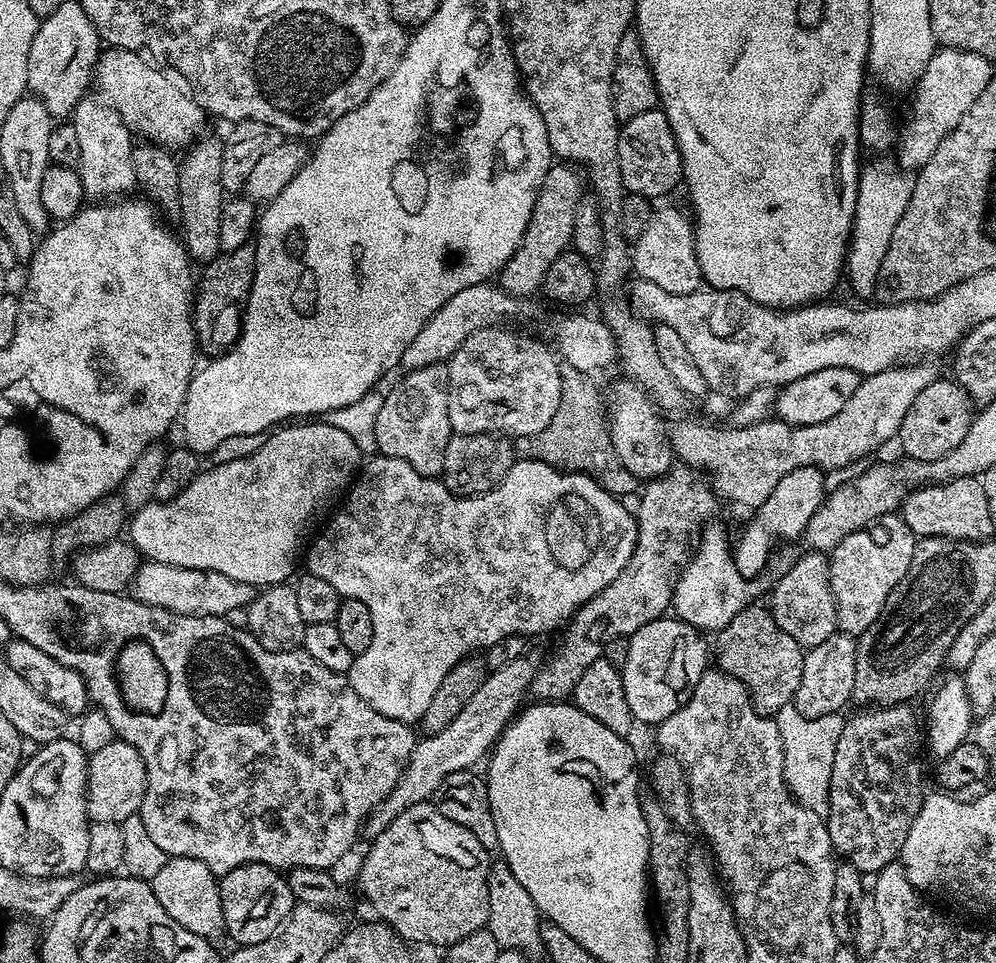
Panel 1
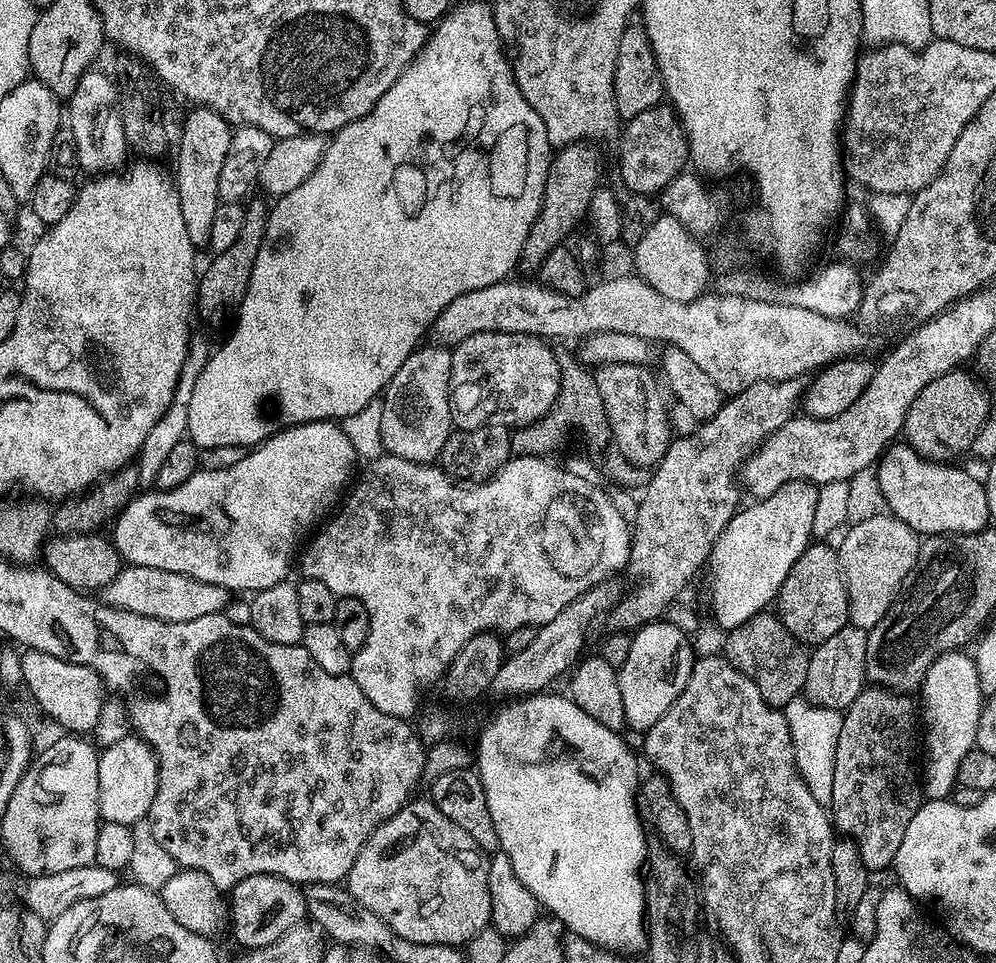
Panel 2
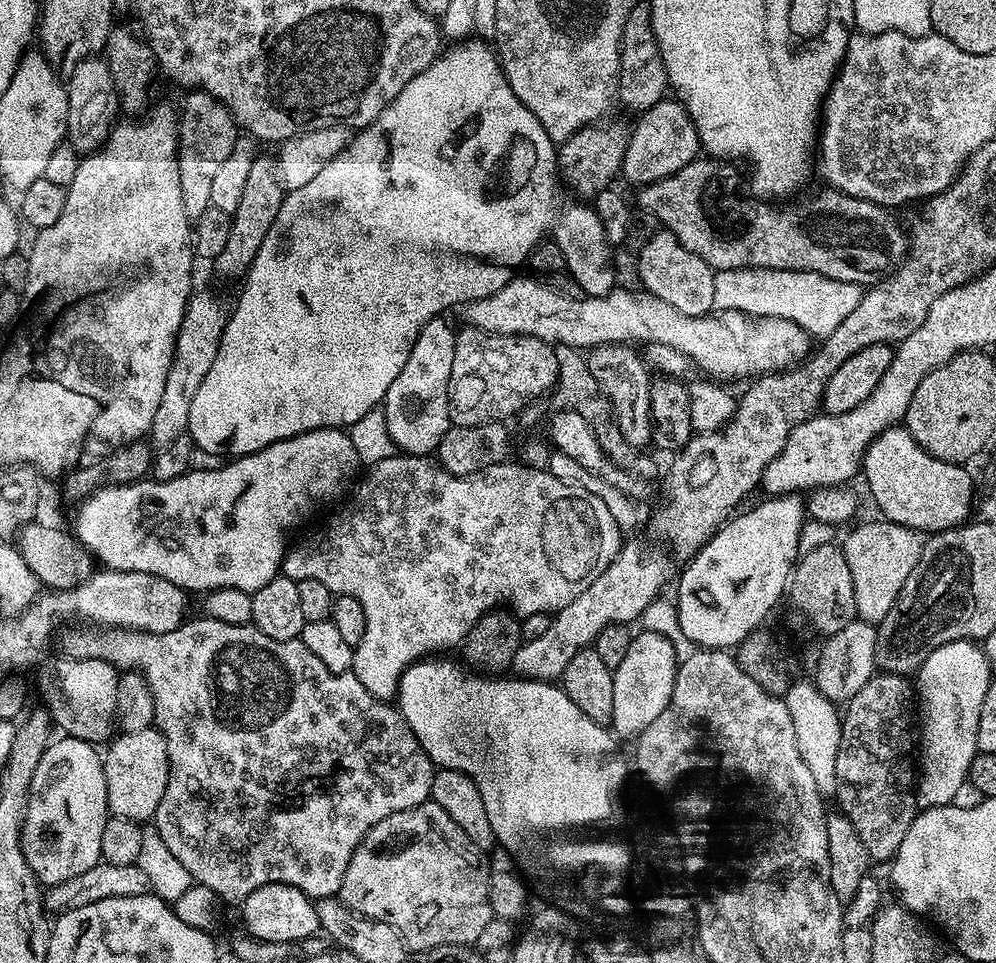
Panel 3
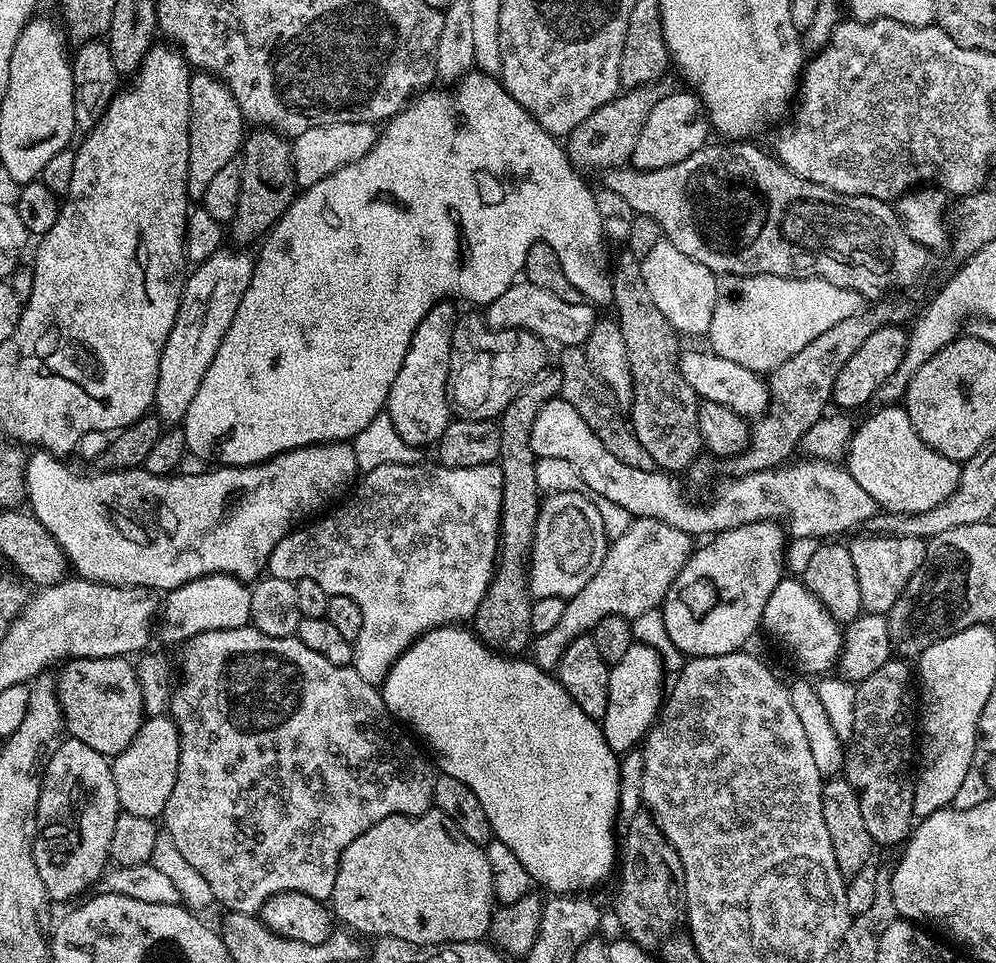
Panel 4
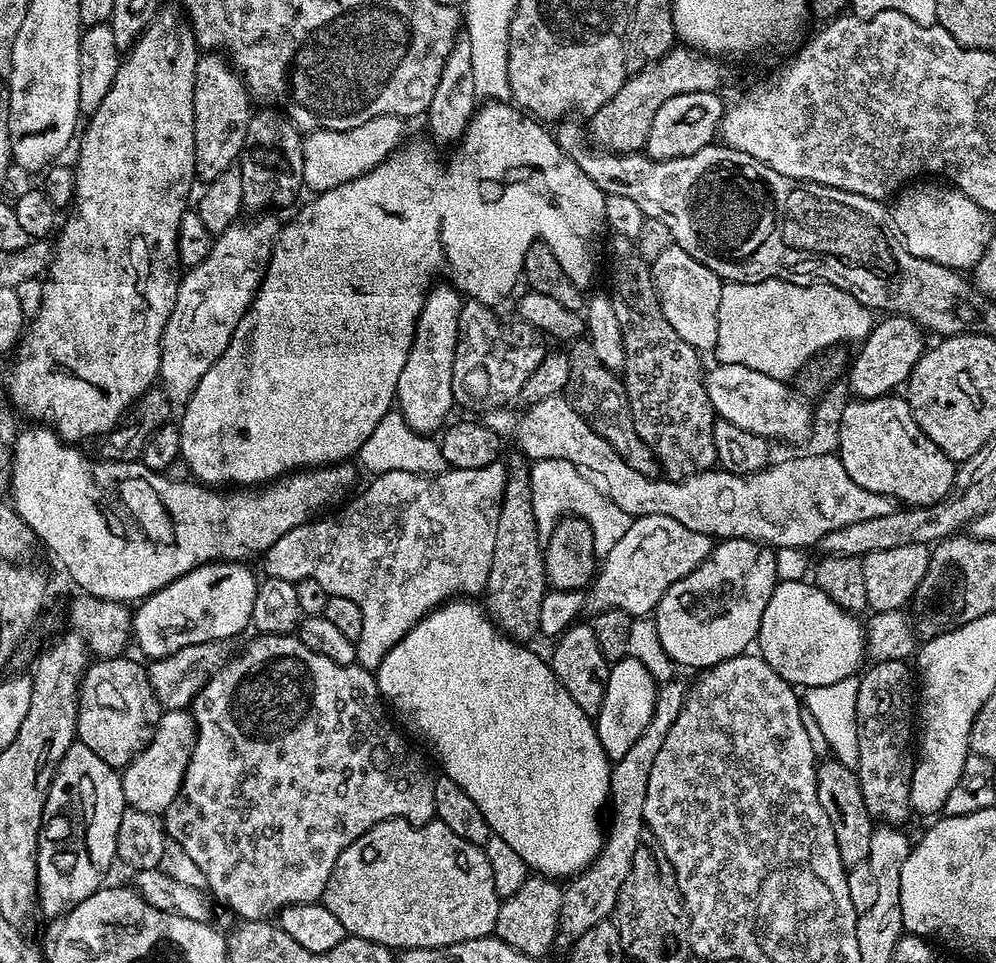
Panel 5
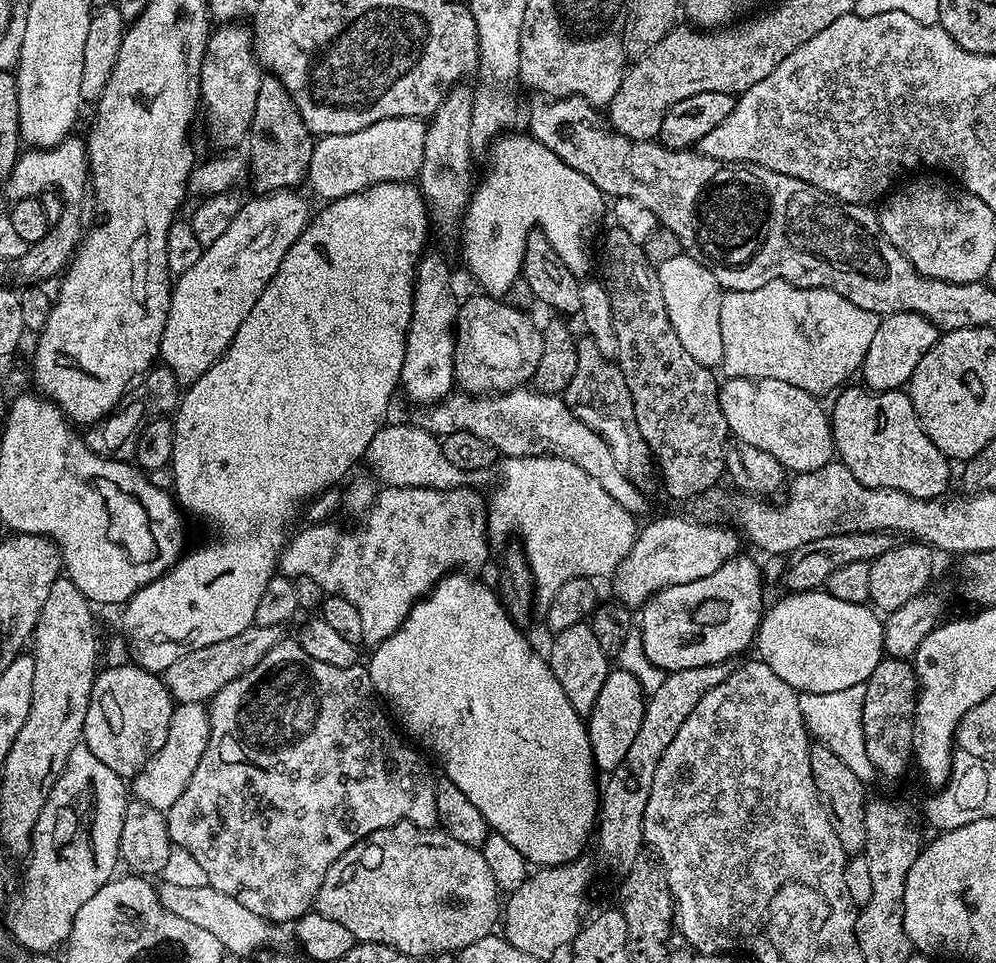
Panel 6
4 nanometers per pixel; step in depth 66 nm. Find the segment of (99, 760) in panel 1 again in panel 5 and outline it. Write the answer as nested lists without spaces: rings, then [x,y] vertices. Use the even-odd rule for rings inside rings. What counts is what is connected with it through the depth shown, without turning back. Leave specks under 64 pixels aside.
[[[178,709],[161,711],[159,720],[155,721],[151,729],[150,739],[122,770],[120,781],[125,805],[143,812],[162,814],[166,811],[170,802],[174,802],[174,798],[180,792],[195,741],[196,724],[192,720],[191,711]]]

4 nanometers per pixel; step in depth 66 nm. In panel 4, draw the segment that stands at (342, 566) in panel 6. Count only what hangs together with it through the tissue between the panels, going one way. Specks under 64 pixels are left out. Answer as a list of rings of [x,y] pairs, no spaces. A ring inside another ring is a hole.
[[[424,462],[391,464],[390,466],[378,466],[378,470],[363,473],[355,485],[356,497],[353,500],[345,499],[339,505],[341,508],[333,516],[321,515],[315,522],[305,523],[285,534],[282,542],[278,542],[274,550],[270,550],[268,559],[267,575],[274,578],[286,578],[293,582],[302,578],[314,578],[314,582],[318,582],[318,586],[322,586],[322,590],[326,590],[329,594],[354,598],[354,602],[358,602],[358,610],[362,610],[362,631],[359,632],[352,646],[351,667],[356,668],[358,674],[366,678],[366,682],[377,686],[383,685],[386,674],[392,669],[396,659],[418,637],[425,636],[431,628],[447,628],[459,625],[461,622],[471,621],[490,586],[492,573],[496,570],[496,561],[500,551],[500,507],[502,506],[502,478],[504,477],[499,463],[470,466],[469,468],[445,468],[436,462],[427,468],[426,464]]]

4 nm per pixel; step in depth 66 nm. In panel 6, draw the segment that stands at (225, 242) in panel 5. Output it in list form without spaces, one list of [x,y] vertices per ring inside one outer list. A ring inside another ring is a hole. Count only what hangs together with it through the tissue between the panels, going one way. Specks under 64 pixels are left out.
[[[296,190],[260,194],[234,214],[230,230],[205,247],[202,258],[186,274],[175,277],[166,326],[160,339],[159,359],[187,386],[194,383],[234,342],[238,326],[258,302],[262,290],[278,270],[282,258],[308,228],[308,204]]]

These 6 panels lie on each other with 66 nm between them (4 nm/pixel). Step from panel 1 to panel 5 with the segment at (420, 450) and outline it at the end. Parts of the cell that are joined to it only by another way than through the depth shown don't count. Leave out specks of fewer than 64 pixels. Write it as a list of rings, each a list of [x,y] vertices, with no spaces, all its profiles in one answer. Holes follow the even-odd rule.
[[[433,283],[424,299],[422,314],[418,314],[410,354],[406,354],[406,366],[402,366],[402,374],[398,378],[395,399],[398,411],[404,415],[410,430],[423,436],[439,433],[449,419],[448,411],[454,408],[452,371],[458,342],[458,314],[462,314],[463,305],[461,293],[451,284]]]

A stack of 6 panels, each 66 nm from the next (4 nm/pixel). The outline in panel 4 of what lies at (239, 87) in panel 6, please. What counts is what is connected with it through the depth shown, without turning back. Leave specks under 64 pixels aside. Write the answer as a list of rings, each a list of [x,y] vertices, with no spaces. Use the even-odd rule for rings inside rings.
[[[197,71],[190,79],[190,158],[188,159],[188,194],[192,198],[203,198],[206,186],[222,170],[222,166],[233,163],[239,157],[246,135],[246,121],[234,94],[215,76]]]

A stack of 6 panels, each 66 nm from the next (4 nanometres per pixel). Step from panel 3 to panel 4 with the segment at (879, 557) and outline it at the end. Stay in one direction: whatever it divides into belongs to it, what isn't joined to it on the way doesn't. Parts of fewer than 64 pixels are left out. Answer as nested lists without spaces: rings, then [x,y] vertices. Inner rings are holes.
[[[863,535],[856,541],[851,541],[847,547],[854,562],[854,571],[858,573],[858,591],[862,594],[863,611],[882,616],[892,609],[902,590],[908,587],[913,572],[922,566],[925,541],[918,538]]]

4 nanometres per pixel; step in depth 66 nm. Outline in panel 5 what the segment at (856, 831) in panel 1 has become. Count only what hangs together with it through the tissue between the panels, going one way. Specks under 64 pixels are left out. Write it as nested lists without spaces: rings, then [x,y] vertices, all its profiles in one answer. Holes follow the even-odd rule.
[[[882,660],[871,665],[865,676],[859,677],[858,698],[856,699],[856,733],[858,734],[858,762],[855,766],[856,777],[862,786],[862,798],[866,802],[866,810],[872,816],[873,821],[891,824],[893,826],[903,825],[903,820],[910,816],[912,803],[910,802],[910,782],[912,781],[912,765],[914,763],[914,672],[911,667],[902,660]]]

